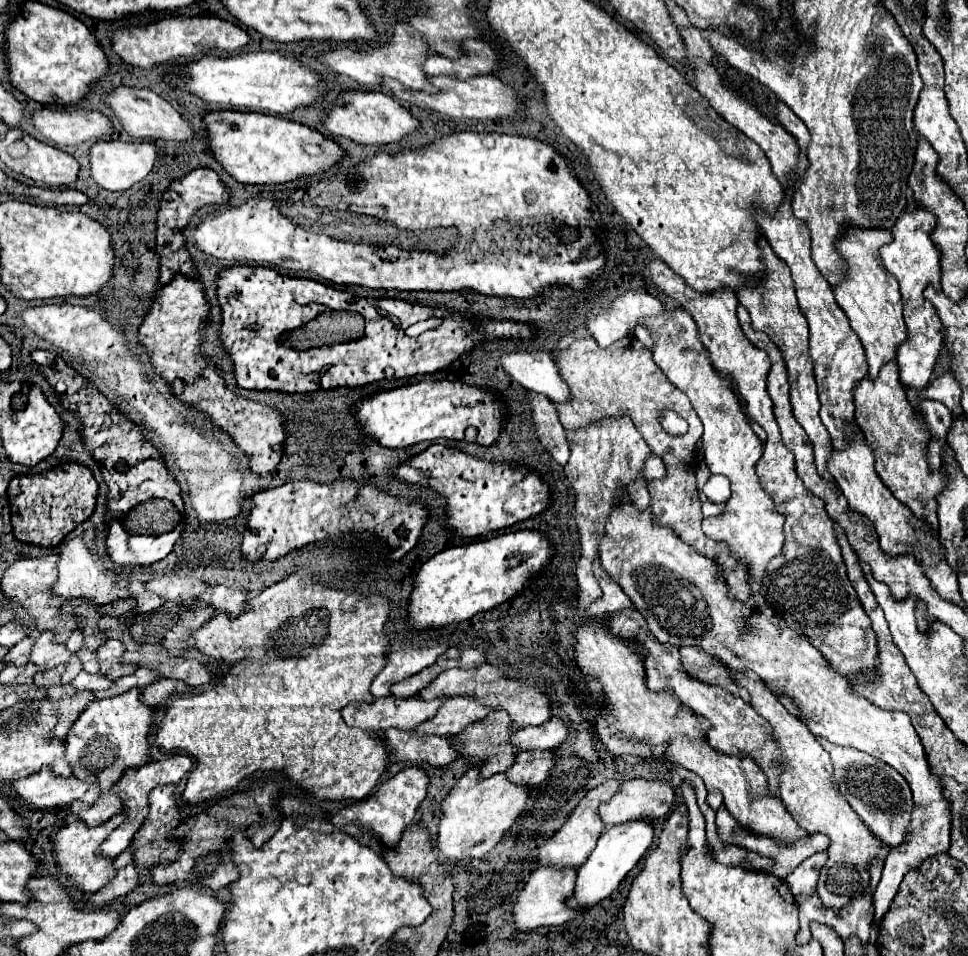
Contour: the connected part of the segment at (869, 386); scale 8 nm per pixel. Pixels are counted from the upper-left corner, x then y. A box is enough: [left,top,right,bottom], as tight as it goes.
[854,361,946,527]

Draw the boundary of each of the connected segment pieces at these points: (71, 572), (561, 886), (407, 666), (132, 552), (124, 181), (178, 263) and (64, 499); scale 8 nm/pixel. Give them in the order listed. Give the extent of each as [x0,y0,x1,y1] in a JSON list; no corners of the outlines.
[[52,537,130,605],[514,867,582,931],[370,643,448,699],[106,520,184,567],[88,141,156,191],[156,245,196,285],[8,465,98,547]]

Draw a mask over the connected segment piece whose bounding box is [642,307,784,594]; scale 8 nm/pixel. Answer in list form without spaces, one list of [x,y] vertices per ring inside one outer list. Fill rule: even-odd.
[[[682,307],[666,309],[656,317],[642,317],[642,325],[648,327],[654,337],[652,351],[656,365],[662,367],[670,383],[676,385],[690,399],[694,411],[704,423],[704,463],[712,473],[720,473],[730,479],[732,495],[726,503],[726,511],[712,521],[704,521],[704,533],[706,537],[724,543],[734,555],[734,559],[748,565],[751,591],[753,594],[760,594],[764,569],[772,557],[780,555],[784,543],[784,517],[774,511],[772,499],[764,491],[760,491],[760,483],[754,473],[754,465],[762,455],[762,443],[752,431],[746,413],[742,411],[742,403],[738,401],[732,389],[732,381],[712,367],[710,357],[698,339],[698,327]]]

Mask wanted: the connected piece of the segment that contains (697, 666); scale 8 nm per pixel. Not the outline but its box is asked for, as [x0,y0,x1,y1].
[680,649,748,701]

